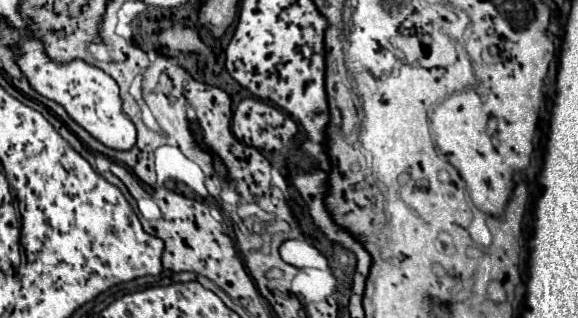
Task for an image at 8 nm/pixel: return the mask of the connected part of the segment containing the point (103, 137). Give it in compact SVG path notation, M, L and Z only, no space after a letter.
M24 39L22 47L16 47L18 55L18 65L22 73L28 77L30 85L44 97L60 103L68 115L84 127L92 137L96 137L100 143L112 149L132 149L136 143L136 127L134 123L122 113L122 101L118 93L116 81L106 75L102 69L92 67L80 59L66 63L66 65L56 65L46 53L44 47L38 39Z

